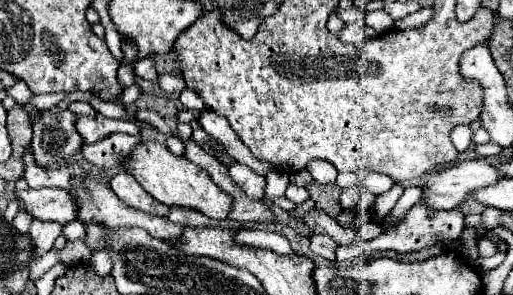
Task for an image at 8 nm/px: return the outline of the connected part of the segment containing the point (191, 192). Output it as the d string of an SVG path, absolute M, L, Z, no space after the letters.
M143 142L139 144L127 158L125 162L125 170L129 174L133 174L137 178L137 182L161 204L165 206L181 206L181 208L191 208L197 210L201 214L205 214L207 218L217 218L217 220L225 220L231 212L231 204L233 204L233 196L225 194L213 180L211 176L199 168L197 164L193 164L187 158L179 158L173 156L163 144L159 142Z

